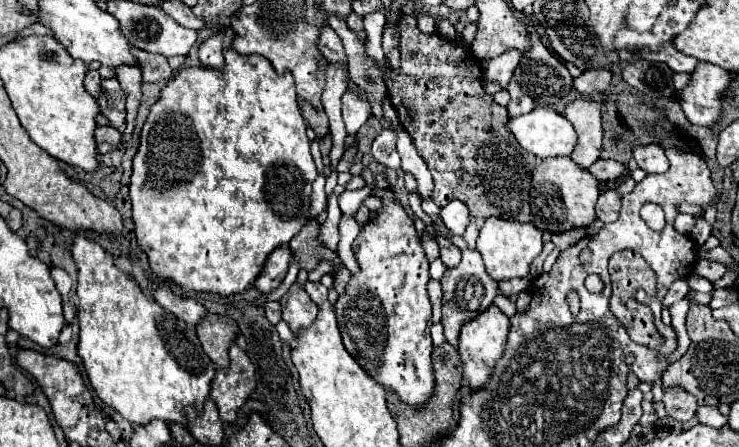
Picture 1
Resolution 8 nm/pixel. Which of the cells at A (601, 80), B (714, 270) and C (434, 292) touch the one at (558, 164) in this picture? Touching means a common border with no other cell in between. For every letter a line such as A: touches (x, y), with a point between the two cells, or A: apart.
A: apart
B: apart
C: apart

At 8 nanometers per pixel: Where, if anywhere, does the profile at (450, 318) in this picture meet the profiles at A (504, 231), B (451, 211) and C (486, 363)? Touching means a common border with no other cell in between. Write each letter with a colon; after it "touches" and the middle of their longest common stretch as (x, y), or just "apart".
A: touches (484, 265)
B: touches (453, 234)
C: touches (470, 319)

